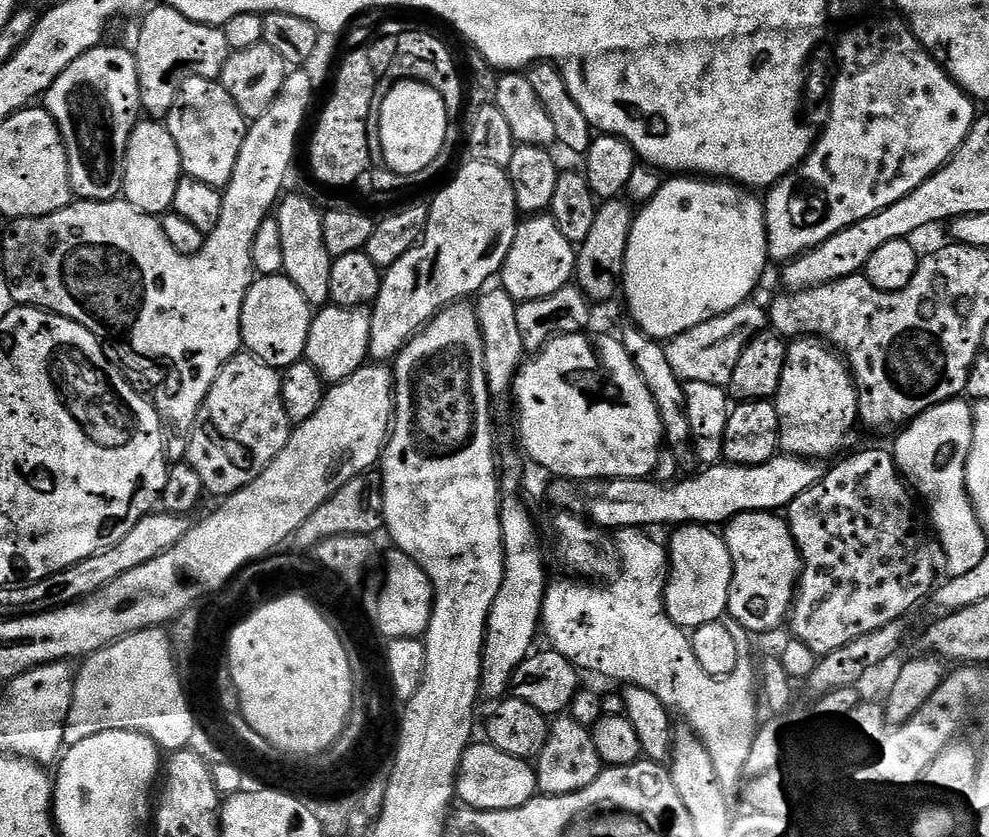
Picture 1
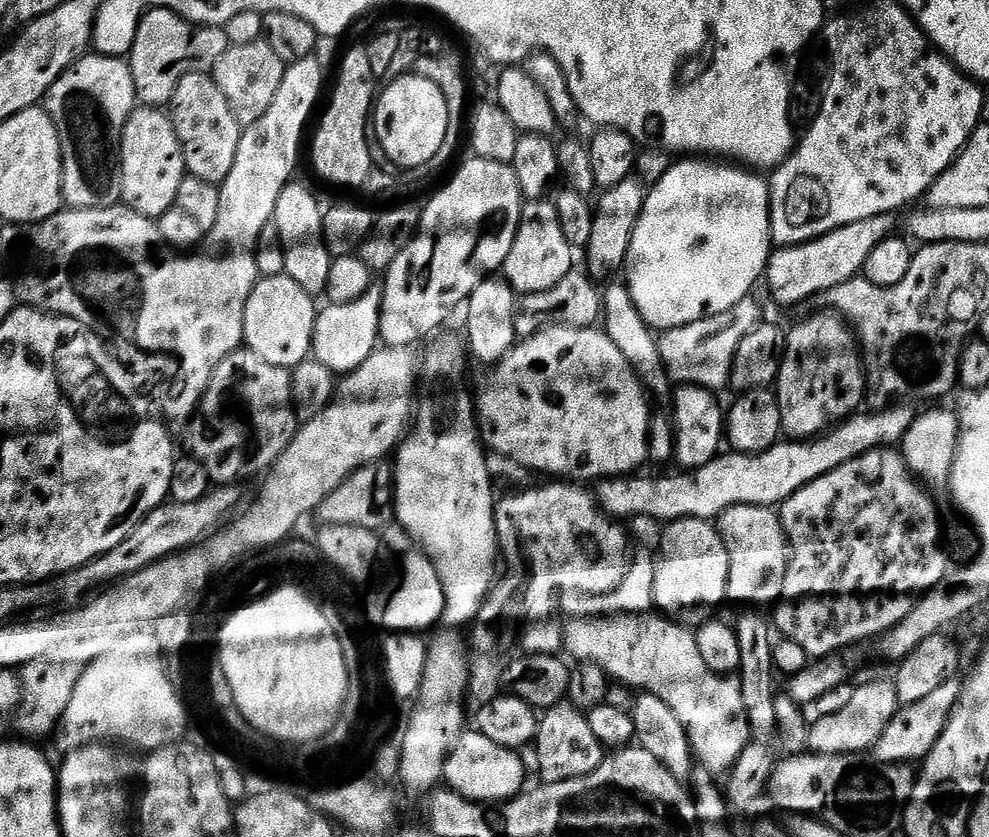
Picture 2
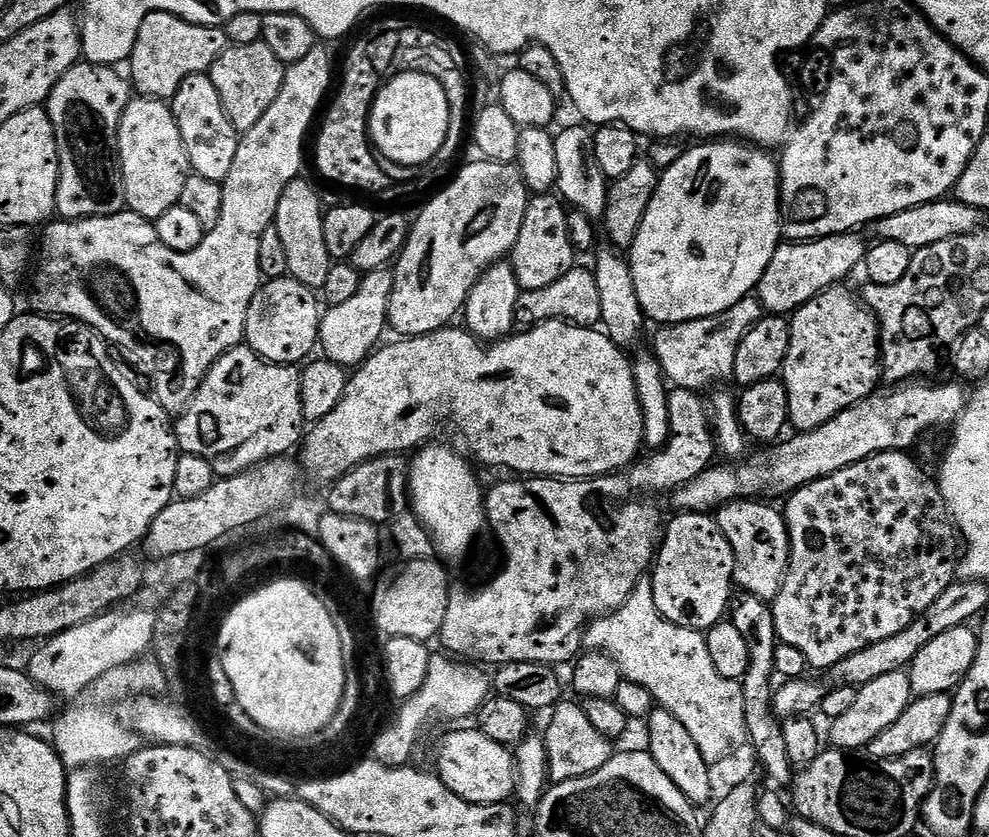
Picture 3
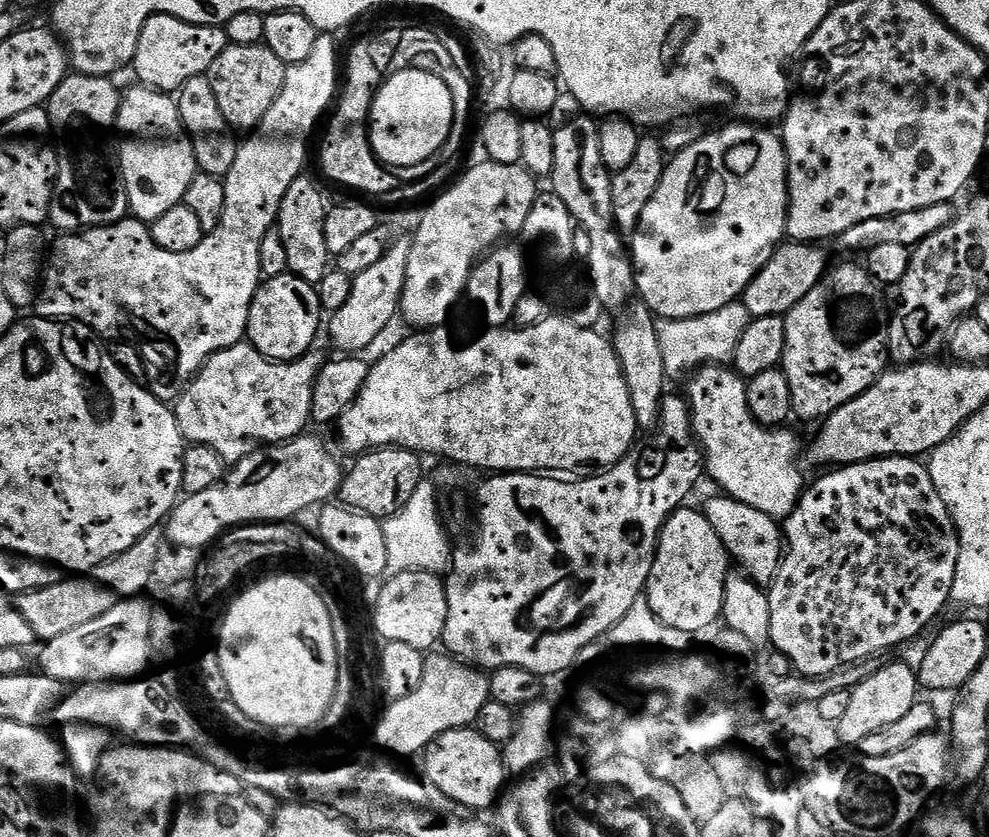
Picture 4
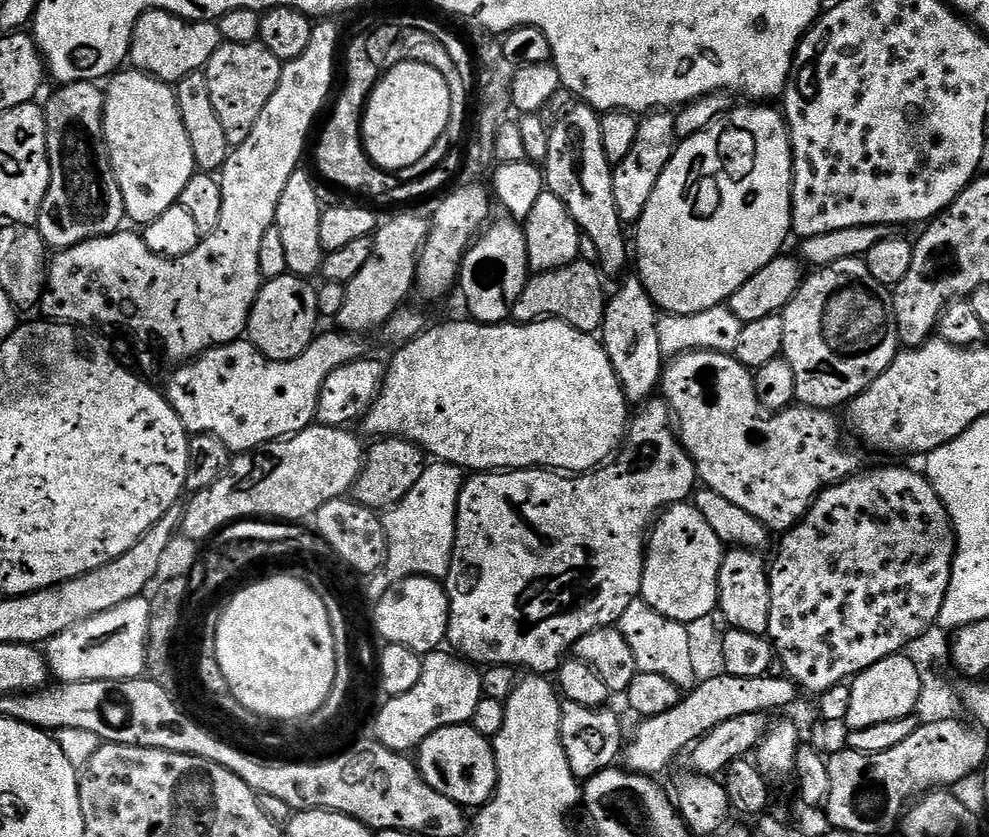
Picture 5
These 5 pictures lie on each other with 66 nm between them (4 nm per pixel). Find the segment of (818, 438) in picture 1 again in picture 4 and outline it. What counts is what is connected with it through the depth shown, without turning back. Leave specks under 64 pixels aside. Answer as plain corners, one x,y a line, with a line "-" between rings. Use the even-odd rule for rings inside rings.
844,264
841,268
833,267
823,280
802,298
788,315
784,317
786,326
786,350
784,351
783,369
790,382
792,410
804,420
823,421
834,410
846,406
858,398
880,376
884,375
890,364
888,354
888,318
884,300
880,297
881,289
868,274
867,267
856,264

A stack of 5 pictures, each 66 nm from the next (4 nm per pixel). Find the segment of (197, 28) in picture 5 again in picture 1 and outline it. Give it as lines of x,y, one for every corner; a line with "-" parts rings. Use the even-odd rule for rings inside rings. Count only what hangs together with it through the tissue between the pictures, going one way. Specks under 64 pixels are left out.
154,8
139,21
140,37
136,40
134,55
138,66
141,109
149,117
164,118
174,106
180,83
191,76
217,79
230,49
223,27
194,22
178,14
176,8

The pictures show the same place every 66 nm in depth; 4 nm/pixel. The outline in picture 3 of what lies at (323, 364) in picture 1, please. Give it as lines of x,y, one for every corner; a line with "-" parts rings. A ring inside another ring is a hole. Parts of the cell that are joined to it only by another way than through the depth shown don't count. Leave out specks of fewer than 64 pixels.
388,268
369,272
361,279
358,294
354,294
354,298
349,298
347,302
341,304
331,305
321,315
318,348
327,359
340,364
346,370
352,370
363,364
376,351
378,345
385,339
384,328
386,332
389,327
388,307
392,280
393,273

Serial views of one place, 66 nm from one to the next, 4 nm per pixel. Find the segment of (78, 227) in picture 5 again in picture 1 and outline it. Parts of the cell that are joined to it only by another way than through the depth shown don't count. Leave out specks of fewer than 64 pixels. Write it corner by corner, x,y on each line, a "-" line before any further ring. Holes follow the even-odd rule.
91,48
82,58
66,66
48,87
46,107
56,119
66,149
73,197
117,199
124,191
124,155
128,139
142,112
135,55
124,48

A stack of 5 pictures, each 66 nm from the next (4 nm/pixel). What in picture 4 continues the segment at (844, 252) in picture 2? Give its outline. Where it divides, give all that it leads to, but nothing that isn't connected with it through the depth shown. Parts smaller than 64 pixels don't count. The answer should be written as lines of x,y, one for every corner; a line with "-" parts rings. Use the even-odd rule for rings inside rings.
812,242
781,243
766,262
766,266
762,266
762,270
746,286
742,302
748,313
754,318
787,316
788,311
798,302
802,302
802,298
806,298
806,294
810,294
810,290
814,290
814,286
818,286
818,282
829,271
828,256
820,248
823,247

